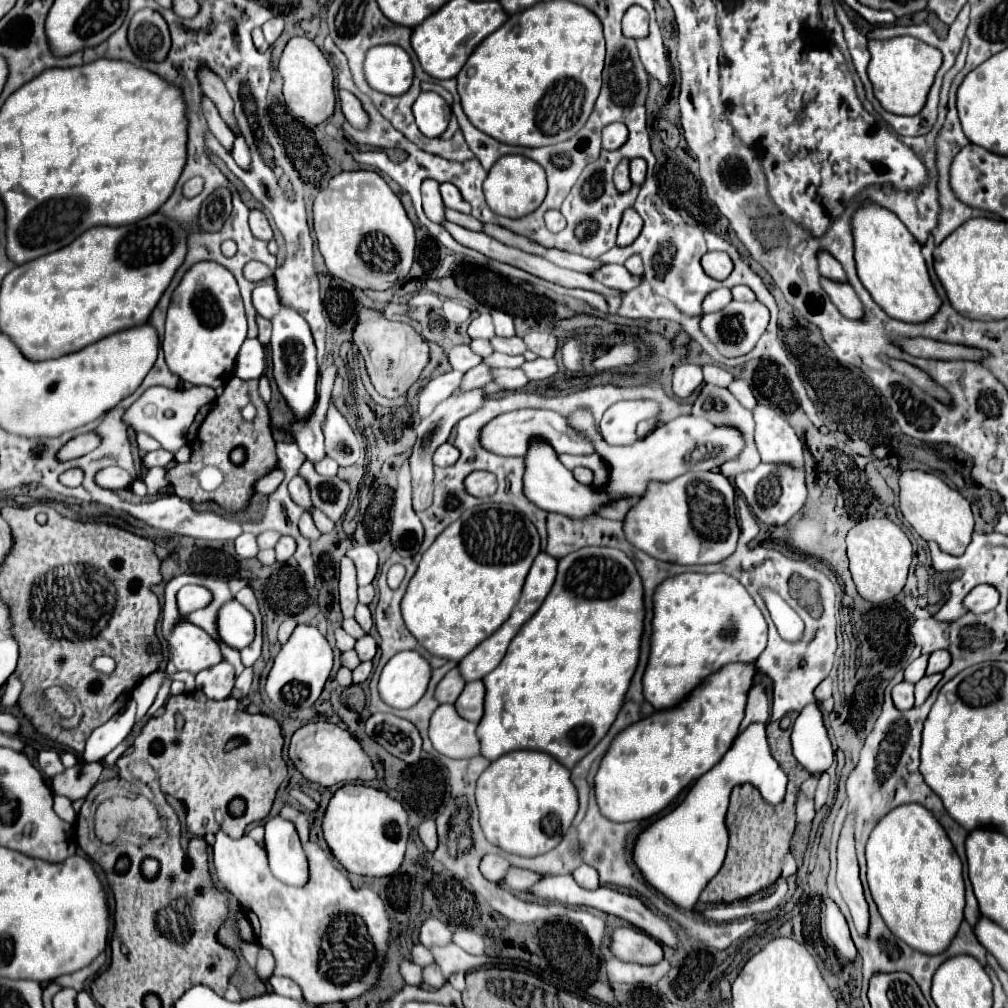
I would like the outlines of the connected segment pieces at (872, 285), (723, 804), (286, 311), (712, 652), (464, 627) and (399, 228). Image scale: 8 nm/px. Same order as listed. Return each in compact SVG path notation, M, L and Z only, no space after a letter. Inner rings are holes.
M863 200L851 216L851 232L855 242L857 276L869 290L871 298L891 316L903 322L929 320L941 306L941 300L929 280L927 266L921 254L921 244L899 222L899 218L877 206L871 200Z
M755 722L747 726L733 742L729 752L715 764L703 778L699 778L685 800L653 824L649 824L635 840L633 862L657 892L669 898L675 906L691 910L707 886L707 882L719 872L727 852L727 828L725 812L729 806L729 794L735 786L751 784L759 790L765 802L771 806L781 804L785 798L787 776L771 756L765 724Z
M257 286L255 292L253 292L253 306L255 306L257 314L271 320L271 324L273 324L273 336L271 336L273 378L275 378L275 384L277 384L281 396L285 398L289 410L293 412L295 420L303 422L309 416L309 412L311 412L311 408L313 408L313 404L317 400L315 382L317 382L319 372L317 372L313 336L311 336L311 330L309 330L309 324L305 322L305 318L301 318L295 310L283 306L277 292L271 290L271 294L265 294L265 292L259 292L261 288L263 286Z
M677 574L655 588L651 650L643 696L657 710L675 706L691 688L729 662L755 662L767 646L767 622L739 580L717 574Z
M483 504L469 508L435 538L431 548L423 554L415 576L409 580L407 592L401 600L401 614L407 630L429 654L459 662L509 618L537 554L539 534L533 522L515 510L515 506Z
M373 170L333 176L313 202L313 228L329 272L357 288L387 290L409 274L415 252L415 230L403 204Z

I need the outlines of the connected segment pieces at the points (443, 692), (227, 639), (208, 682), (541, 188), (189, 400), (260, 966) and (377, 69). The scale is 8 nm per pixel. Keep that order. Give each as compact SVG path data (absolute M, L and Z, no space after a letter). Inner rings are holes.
M453 668L437 684L437 688L435 688L435 700L439 704L453 704L457 700L457 696L461 694L463 686L465 686L465 680L459 676L459 670Z
M235 598L227 600L217 612L217 634L219 640L235 650L243 650L253 642L255 624L251 612L241 606Z
M225 660L197 674L197 690L201 690L211 700L227 698L233 684L235 684L233 666Z
M519 154L501 156L491 166L489 176L483 184L483 190L485 190L487 204L495 214L507 216L507 218L521 218L537 210L537 206L545 200L545 194L547 194L545 170L527 156L519 156Z
M153 386L153 388L147 388L145 394L123 414L123 422L129 428L133 428L135 432L145 432L145 434L153 436L157 442L161 442L161 446L167 452L177 454L187 444L185 432L193 424L197 410L213 400L215 400L215 390L207 388L207 386L193 386L189 390L169 390L163 386ZM165 410L173 410L173 416L167 418Z
M259 946L259 954L257 954L257 966L255 966L255 972L261 980L269 980L273 976L273 970L275 970L275 958L271 954L269 948L265 946Z
M373 46L365 54L363 72L367 84L383 94L401 96L413 82L413 64L399 46Z

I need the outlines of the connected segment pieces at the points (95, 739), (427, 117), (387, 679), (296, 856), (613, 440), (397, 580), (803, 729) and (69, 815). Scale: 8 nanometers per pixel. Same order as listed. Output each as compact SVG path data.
M129 700L127 706L123 708L123 712L115 714L109 722L105 722L97 730L93 730L93 734L87 738L83 760L101 762L115 746L119 746L135 724L135 712L137 712L137 702Z
M421 92L413 104L413 114L419 130L429 136L441 136L449 124L451 108L449 104L435 92Z
M417 652L395 654L381 670L379 696L391 708L411 708L427 690L431 668Z
M279 816L265 824L265 850L273 876L291 886L307 882L307 858L295 826Z
M621 400L613 404L601 418L601 436L611 446L631 446L639 440L635 428L641 420L659 416L659 402L655 400Z
M393 564L393 566L389 568L389 572L387 572L387 584L389 584L391 588L397 588L397 586L401 584L403 576L405 576L405 566L403 566L403 564Z
M809 704L803 712L799 712L793 724L791 744L797 762L813 776L823 774L833 764L835 754L817 704Z
M55 796L55 812L61 820L65 820L69 824L75 824L75 820L77 820L75 810L71 808L71 800L67 800L67 798L57 798Z

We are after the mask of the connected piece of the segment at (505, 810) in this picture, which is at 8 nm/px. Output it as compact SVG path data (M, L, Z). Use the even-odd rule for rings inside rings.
M509 752L479 776L475 800L485 838L517 856L539 856L553 850L577 814L577 794L569 770L543 752Z

